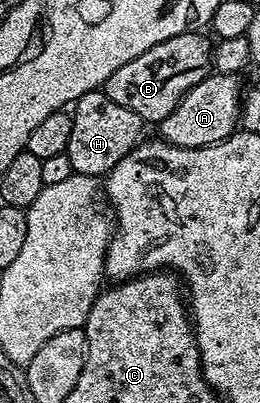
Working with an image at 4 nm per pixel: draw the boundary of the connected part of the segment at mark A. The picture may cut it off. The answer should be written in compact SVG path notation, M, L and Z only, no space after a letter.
M207 73L196 87L192 87L172 107L172 111L160 123L161 140L181 149L199 149L228 139L240 125L244 85L233 73Z

